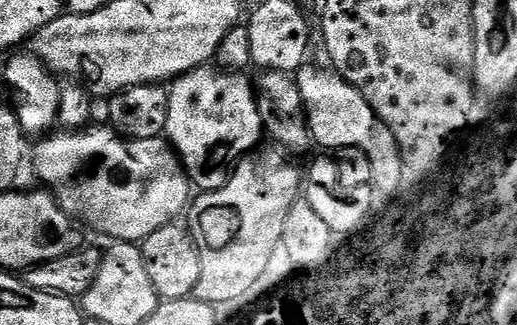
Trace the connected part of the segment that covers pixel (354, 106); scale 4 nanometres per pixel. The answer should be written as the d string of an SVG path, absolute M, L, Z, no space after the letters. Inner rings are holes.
M309 62L295 73L313 141L324 148L357 148L364 152L373 170L372 184L375 191L380 194L385 192L388 196L394 195L403 186L404 176L406 177L404 159L394 134L390 134L382 118L374 114L370 102L366 102L366 98L362 98L362 94L358 94L358 90L350 86L350 82L342 79L339 72L328 66L315 68L314 64Z

